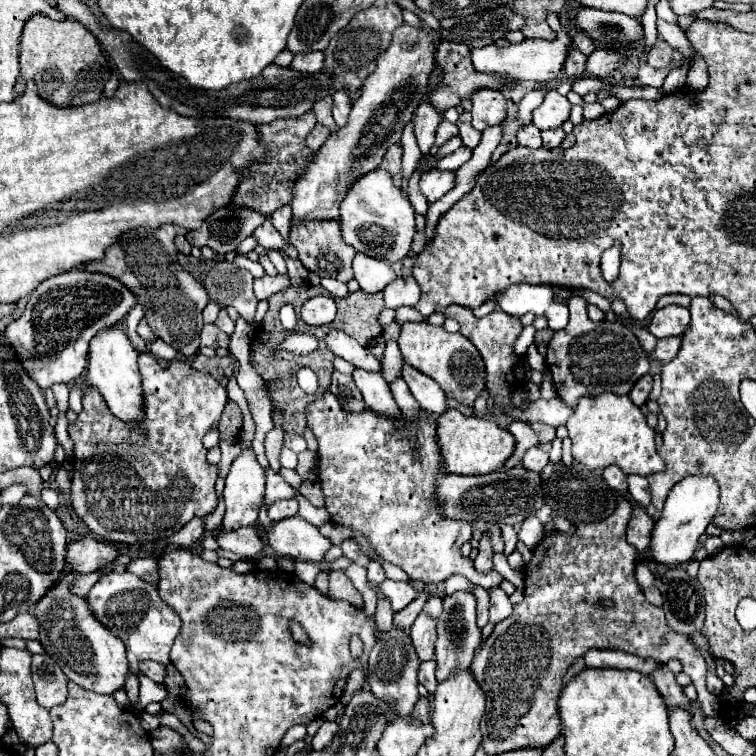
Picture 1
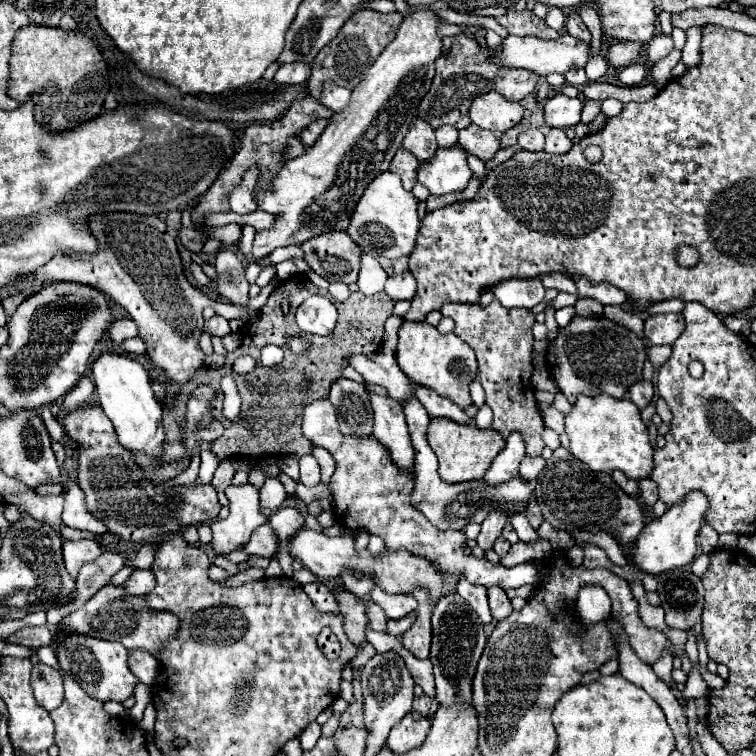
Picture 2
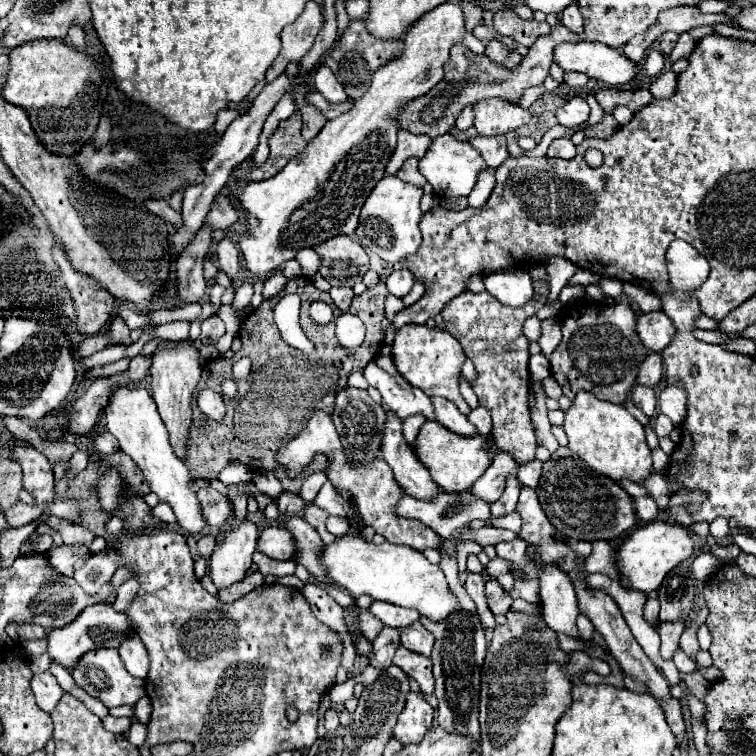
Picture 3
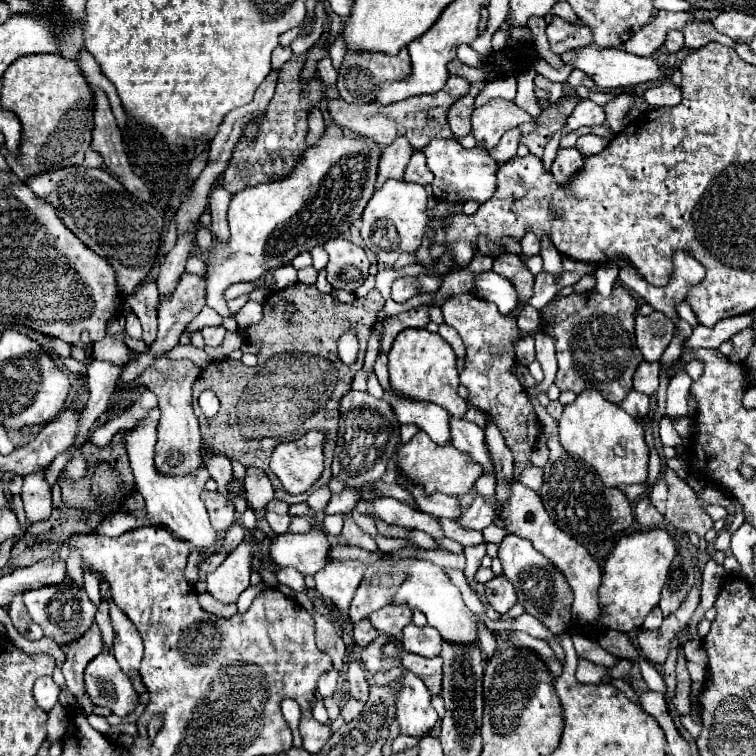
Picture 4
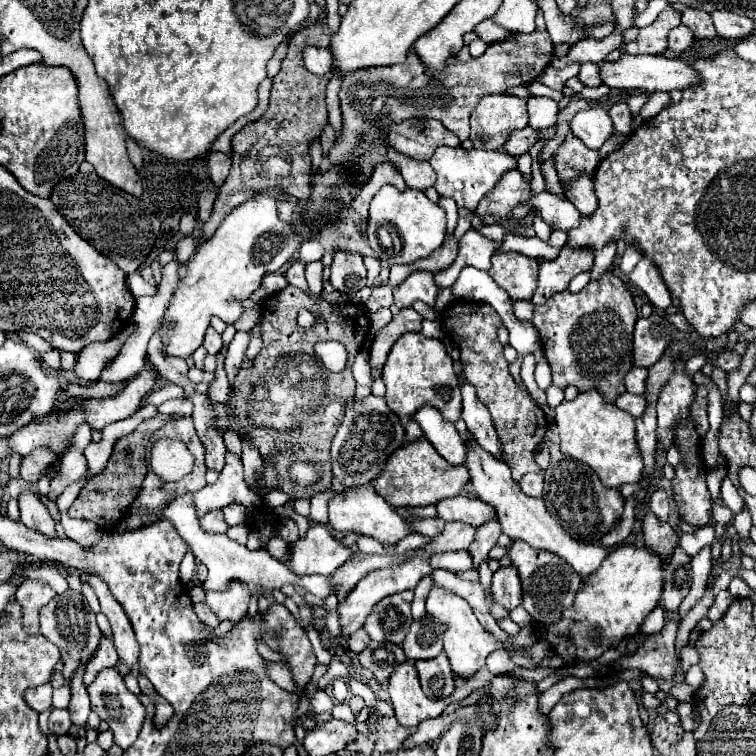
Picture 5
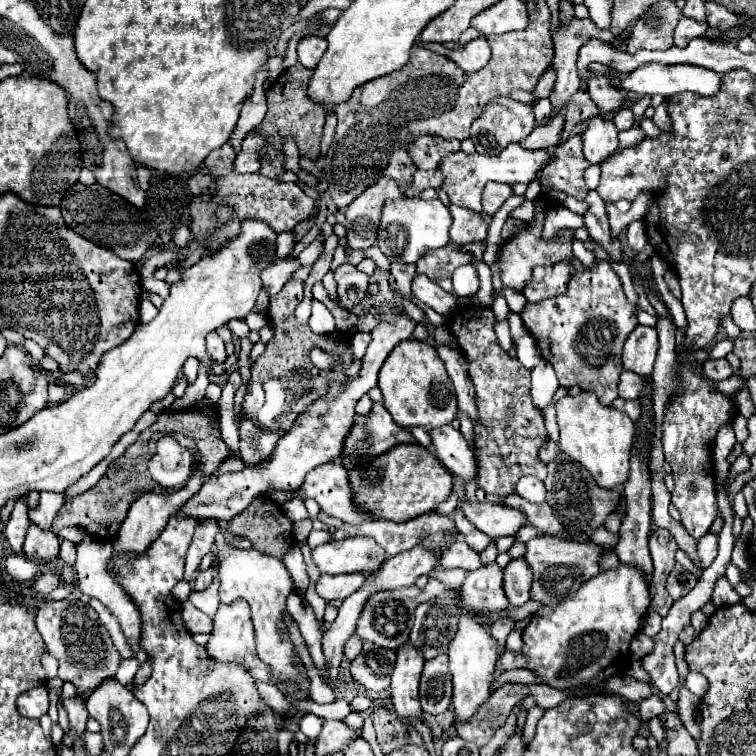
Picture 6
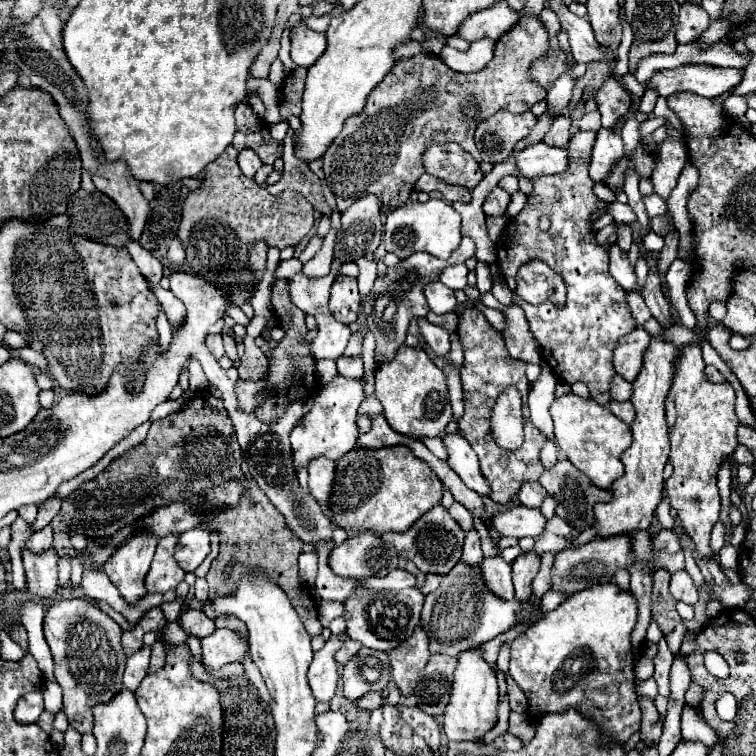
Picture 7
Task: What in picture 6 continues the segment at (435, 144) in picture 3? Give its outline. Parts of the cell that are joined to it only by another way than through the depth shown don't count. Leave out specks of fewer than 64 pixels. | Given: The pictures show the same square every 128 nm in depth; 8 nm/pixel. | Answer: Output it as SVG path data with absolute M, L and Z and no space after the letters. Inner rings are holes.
M508 144L498 156L484 156L484 154L466 154L462 150L452 152L452 156L446 156L440 162L440 172L444 174L442 190L450 196L452 204L470 208L474 212L482 212L480 196L486 186L486 182L496 180L496 182L530 182L534 180L536 172L542 170L550 160L550 154L546 150L524 150L520 144Z

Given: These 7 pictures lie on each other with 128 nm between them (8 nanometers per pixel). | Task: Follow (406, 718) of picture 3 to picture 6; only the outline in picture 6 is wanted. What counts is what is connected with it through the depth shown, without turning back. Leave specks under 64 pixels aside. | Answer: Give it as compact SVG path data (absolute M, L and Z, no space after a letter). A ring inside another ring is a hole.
M404 644L398 650L398 660L390 682L390 694L392 694L394 710L400 718L416 720L416 718L422 718L424 714L420 708L420 696L418 696L422 664L424 664L424 658L410 644Z

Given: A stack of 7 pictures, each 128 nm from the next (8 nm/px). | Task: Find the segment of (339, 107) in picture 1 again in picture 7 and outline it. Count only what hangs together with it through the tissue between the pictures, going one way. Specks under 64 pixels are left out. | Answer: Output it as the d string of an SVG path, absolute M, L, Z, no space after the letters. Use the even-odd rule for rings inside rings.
M304 22L292 28L292 60L296 66L312 66L326 50L326 36L308 30Z

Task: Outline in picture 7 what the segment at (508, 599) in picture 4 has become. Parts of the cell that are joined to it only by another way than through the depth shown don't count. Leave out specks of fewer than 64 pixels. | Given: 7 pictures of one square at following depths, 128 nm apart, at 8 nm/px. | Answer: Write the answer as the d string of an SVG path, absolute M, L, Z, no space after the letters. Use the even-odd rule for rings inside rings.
M536 552L520 554L512 562L512 582L518 602L528 602L532 594L532 580L538 574L540 568L540 556Z

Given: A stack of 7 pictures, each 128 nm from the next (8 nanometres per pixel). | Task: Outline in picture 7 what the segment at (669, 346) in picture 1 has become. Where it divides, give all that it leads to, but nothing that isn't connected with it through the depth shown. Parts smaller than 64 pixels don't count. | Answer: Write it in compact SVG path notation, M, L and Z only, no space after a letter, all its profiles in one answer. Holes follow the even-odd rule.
M618 374L612 378L610 390L612 390L614 400L630 400L632 398L632 384L628 380L624 380L622 376L618 376Z

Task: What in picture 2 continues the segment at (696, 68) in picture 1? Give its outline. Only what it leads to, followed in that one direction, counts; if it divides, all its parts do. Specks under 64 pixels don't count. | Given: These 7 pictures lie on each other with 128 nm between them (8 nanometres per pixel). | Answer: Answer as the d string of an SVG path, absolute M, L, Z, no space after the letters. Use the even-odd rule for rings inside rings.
M690 28L686 32L686 36L688 36L688 40L682 50L682 62L688 68L694 68L700 64L700 28Z

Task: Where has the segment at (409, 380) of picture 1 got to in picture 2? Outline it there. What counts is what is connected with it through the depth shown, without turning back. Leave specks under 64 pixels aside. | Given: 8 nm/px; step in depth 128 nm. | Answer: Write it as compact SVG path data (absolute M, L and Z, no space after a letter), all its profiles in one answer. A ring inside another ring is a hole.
M412 384L412 388L416 388L416 398L422 402L422 406L426 408L430 418L450 418L454 422L470 422L470 418L464 414L464 410L456 404L452 404L452 400L432 392L432 388L420 388L418 384Z

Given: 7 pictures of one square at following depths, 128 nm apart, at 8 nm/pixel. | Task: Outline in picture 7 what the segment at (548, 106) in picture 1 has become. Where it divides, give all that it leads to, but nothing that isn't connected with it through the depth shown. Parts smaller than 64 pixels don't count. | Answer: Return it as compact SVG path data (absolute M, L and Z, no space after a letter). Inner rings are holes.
M600 128L596 134L596 142L590 158L590 178L596 182L604 182L610 168L622 158L624 144L618 132Z

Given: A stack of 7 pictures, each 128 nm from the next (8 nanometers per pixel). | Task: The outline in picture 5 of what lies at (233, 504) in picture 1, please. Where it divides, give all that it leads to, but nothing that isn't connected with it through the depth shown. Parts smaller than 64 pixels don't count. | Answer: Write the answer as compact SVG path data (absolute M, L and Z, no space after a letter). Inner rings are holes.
M228 584L226 592L206 592L206 604L220 620L238 622L248 612L250 592L244 584Z

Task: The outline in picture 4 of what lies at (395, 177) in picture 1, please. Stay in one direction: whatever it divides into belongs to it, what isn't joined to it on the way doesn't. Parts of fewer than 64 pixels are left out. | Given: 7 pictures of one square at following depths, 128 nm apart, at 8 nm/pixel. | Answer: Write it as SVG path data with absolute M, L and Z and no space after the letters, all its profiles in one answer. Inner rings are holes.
M414 152L404 172L403 179L407 182L416 182L416 184L430 184L432 182L432 172L426 166L426 158L422 152Z

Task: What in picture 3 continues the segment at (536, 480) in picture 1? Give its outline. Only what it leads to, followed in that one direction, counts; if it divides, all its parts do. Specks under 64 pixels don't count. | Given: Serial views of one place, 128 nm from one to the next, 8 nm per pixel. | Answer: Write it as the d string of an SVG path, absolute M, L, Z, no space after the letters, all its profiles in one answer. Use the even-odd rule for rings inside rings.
M410 416L408 420L404 420L404 438L406 438L408 444L414 444L416 436L418 436L418 430L424 422L426 422L424 416ZM438 490L438 494L432 500L416 500L414 496L404 496L398 502L396 512L404 518L414 518L414 520L424 522L438 536L448 540L452 534L456 534L460 528L468 526L472 520L486 520L488 518L488 506L490 504L486 500L480 500L478 496L472 496L472 492L444 492L444 490Z

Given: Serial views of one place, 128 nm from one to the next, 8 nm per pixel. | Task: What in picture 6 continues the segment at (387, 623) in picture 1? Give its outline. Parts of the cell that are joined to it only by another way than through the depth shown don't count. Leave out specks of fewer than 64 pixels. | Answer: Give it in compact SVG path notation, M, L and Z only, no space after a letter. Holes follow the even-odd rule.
M352 634L352 636L348 638L346 646L344 646L344 656L346 656L348 660L354 660L354 658L360 654L360 650L362 650L362 640L360 640L360 636Z

